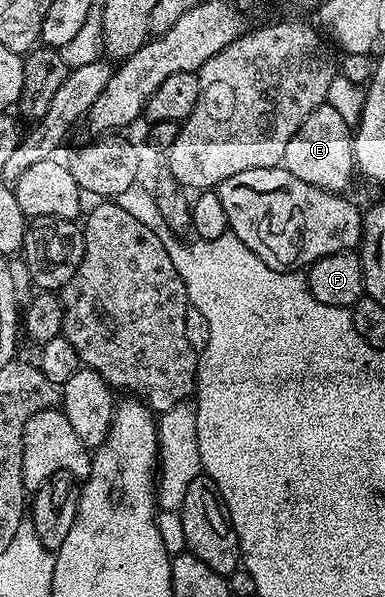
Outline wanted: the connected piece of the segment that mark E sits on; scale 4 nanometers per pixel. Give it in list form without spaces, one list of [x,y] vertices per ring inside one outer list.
[[[322,105],[304,120],[299,130],[284,151],[281,166],[296,180],[304,180],[304,184],[312,184],[321,190],[346,192],[350,181],[356,178],[354,165],[354,139],[352,128],[341,118],[336,108]]]

